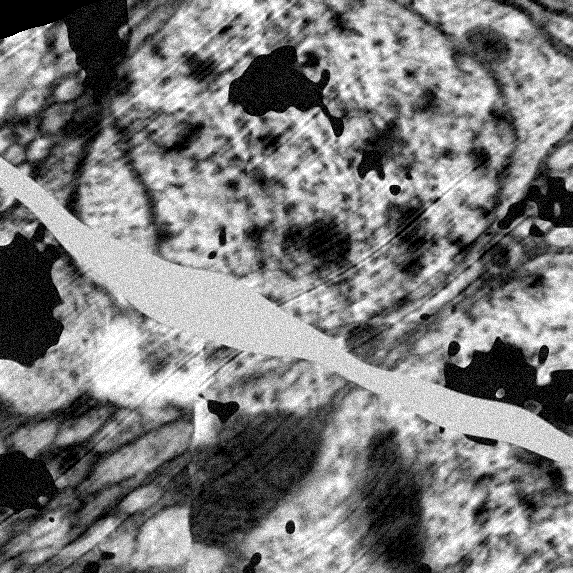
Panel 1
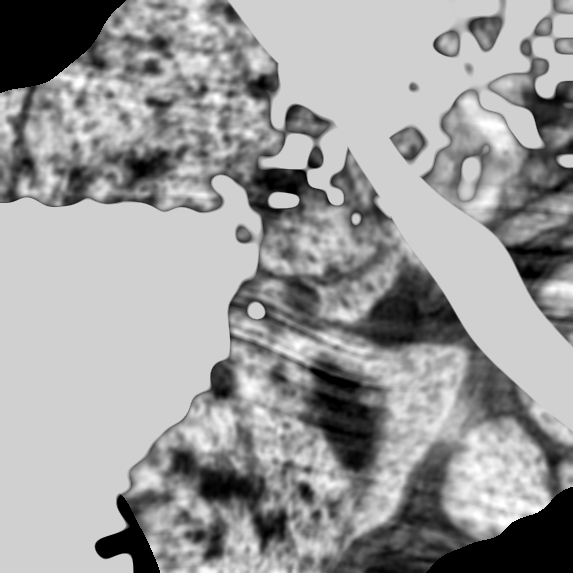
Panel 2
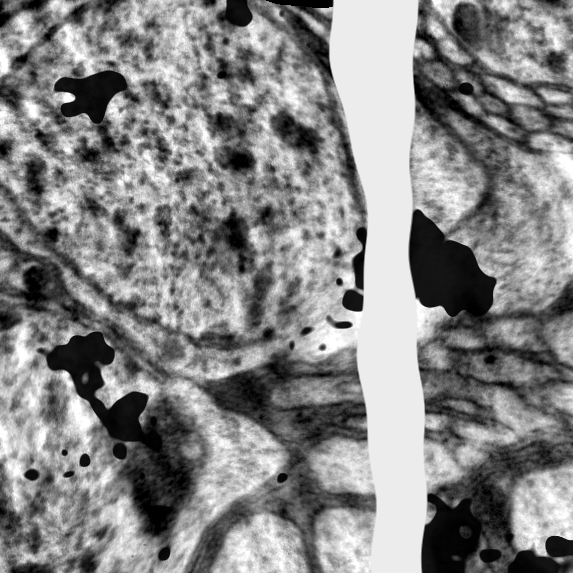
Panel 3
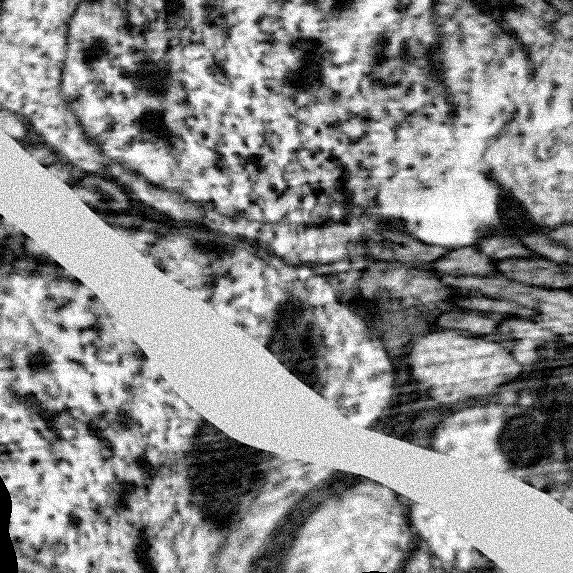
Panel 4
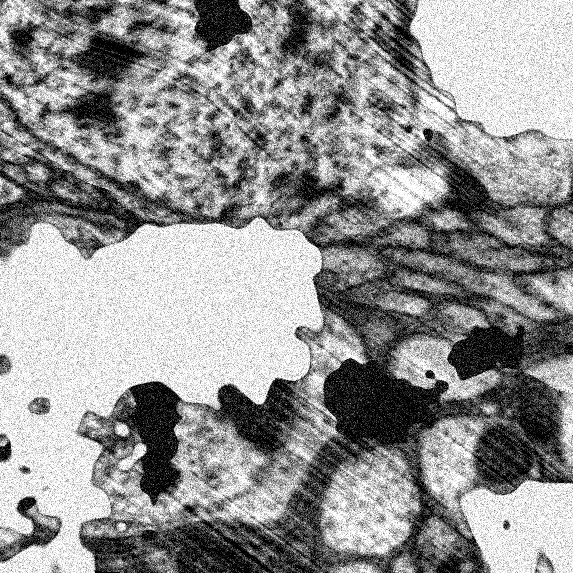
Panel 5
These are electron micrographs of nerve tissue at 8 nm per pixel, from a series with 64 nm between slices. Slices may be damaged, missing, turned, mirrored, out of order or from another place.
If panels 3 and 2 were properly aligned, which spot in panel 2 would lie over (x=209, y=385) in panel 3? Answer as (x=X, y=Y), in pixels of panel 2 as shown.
(x=361, y=323)

